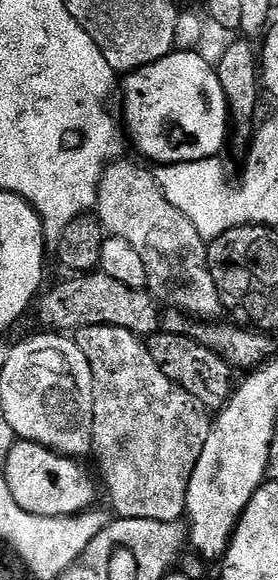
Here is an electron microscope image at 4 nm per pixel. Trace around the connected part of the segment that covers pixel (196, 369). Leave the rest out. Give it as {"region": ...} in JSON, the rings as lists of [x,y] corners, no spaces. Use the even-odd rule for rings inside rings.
{"region":[[[162,331],[155,336],[146,337],[145,343],[153,362],[161,366],[161,374],[165,374],[165,378],[193,394],[193,398],[198,400],[204,409],[218,410],[225,407],[233,391],[233,369],[226,360],[222,360],[213,350],[192,340],[190,335],[178,336],[172,332]]]}

